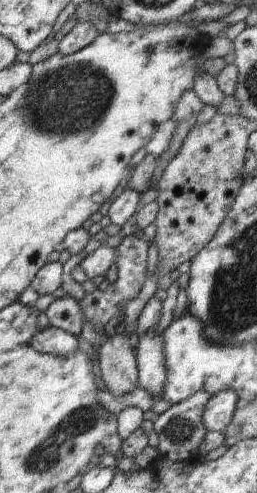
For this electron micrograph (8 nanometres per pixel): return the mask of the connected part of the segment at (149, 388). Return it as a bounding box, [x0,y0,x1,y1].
[135,329,166,400]

